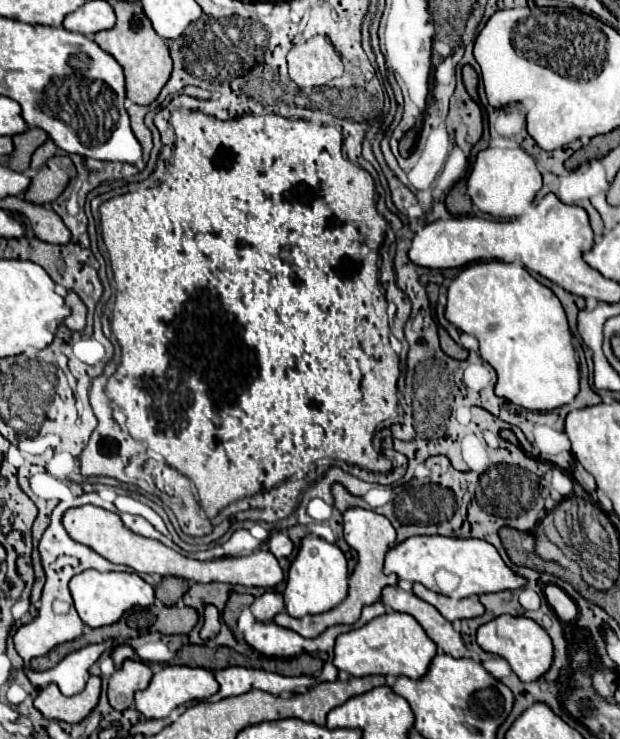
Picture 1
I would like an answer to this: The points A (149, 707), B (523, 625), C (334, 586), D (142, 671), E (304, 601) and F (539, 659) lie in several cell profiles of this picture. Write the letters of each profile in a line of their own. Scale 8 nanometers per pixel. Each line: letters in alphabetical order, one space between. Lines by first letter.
A
B F
C E
D

